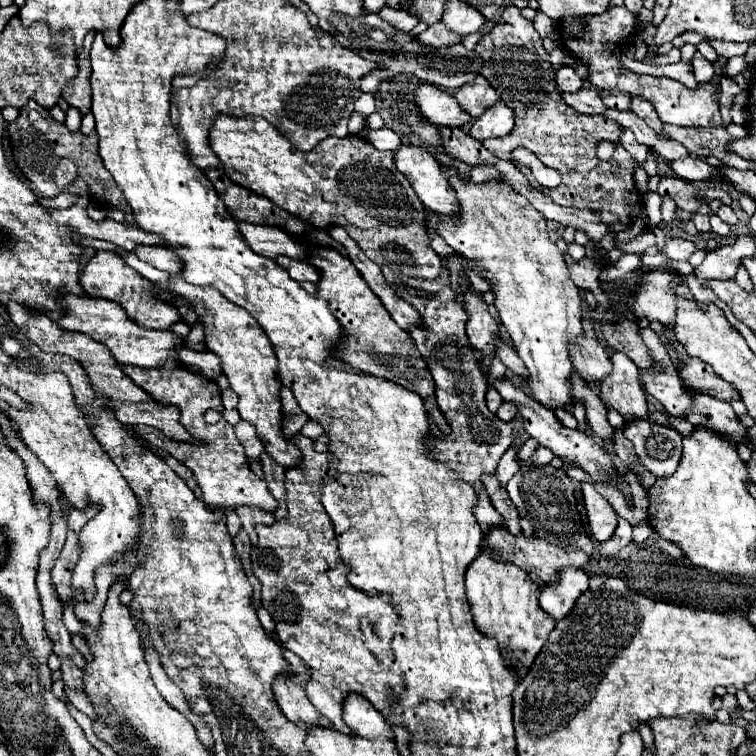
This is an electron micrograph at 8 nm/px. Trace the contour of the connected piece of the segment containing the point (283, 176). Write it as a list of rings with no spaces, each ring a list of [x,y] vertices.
[[[226,114],[216,116],[210,126],[210,148],[234,184],[272,200],[276,206],[294,216],[302,216],[316,228],[326,230],[328,226],[342,226],[350,238],[356,240],[362,252],[378,266],[388,264],[392,270],[402,270],[404,276],[412,278],[434,280],[440,276],[440,256],[430,248],[430,236],[424,228],[426,210],[418,196],[414,196],[406,176],[394,168],[394,152],[380,152],[368,140],[352,134],[346,138],[326,138],[312,152],[302,152],[296,150],[290,140],[282,138],[270,122],[258,116],[234,118]]]

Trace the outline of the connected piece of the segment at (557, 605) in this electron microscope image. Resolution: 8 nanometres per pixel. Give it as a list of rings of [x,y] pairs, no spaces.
[[[562,568],[558,572],[556,584],[546,584],[540,588],[538,602],[540,606],[554,616],[554,620],[562,620],[566,612],[574,606],[574,600],[588,588],[590,576],[580,568]]]

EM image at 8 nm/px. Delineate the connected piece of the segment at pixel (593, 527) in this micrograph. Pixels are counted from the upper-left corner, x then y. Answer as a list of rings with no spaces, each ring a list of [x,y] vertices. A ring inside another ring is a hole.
[[[582,484],[582,498],[584,498],[584,508],[588,514],[588,526],[590,534],[594,540],[610,540],[614,530],[616,530],[616,512],[610,506],[610,502],[600,496],[592,484]]]

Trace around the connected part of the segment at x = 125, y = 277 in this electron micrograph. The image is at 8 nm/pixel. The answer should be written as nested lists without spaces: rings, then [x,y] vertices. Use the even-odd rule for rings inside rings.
[[[96,252],[90,258],[90,262],[86,264],[84,272],[80,274],[80,286],[92,298],[106,298],[106,300],[120,304],[126,310],[128,318],[134,320],[142,328],[168,330],[170,326],[174,326],[180,320],[176,306],[170,306],[170,304],[164,304],[162,300],[158,300],[154,296],[154,288],[152,288],[150,280],[142,278],[136,270],[132,270],[124,262],[124,258],[120,258],[114,252]]]

